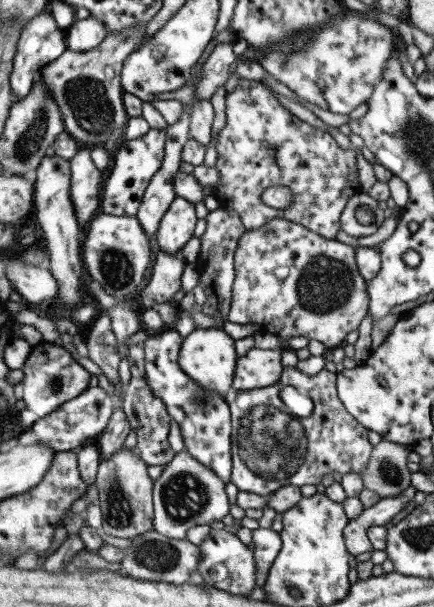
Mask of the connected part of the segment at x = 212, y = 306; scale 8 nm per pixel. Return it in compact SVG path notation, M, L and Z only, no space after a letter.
M218 207L208 211L204 217L206 226L204 233L199 236L200 250L194 261L195 271L199 276L198 282L203 286L205 303L201 308L201 313L215 320L227 321L227 312L231 306L231 285L233 284L234 271L232 259L238 239L244 234L246 229L240 222L236 211Z

